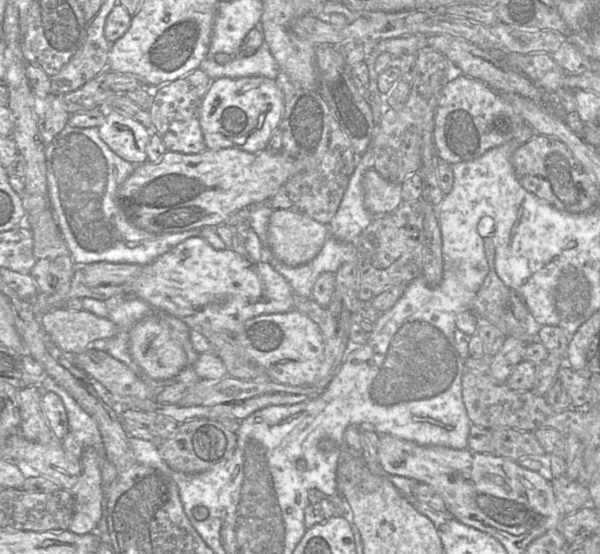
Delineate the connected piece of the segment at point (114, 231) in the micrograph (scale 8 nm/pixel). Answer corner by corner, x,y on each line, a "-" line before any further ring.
66,125
45,146
45,160
50,206
75,264
104,261
144,266
186,239
200,235
201,229
191,229
182,233
151,233
135,226
126,218
119,204
117,193
136,165
118,156
100,138
97,127
79,128

